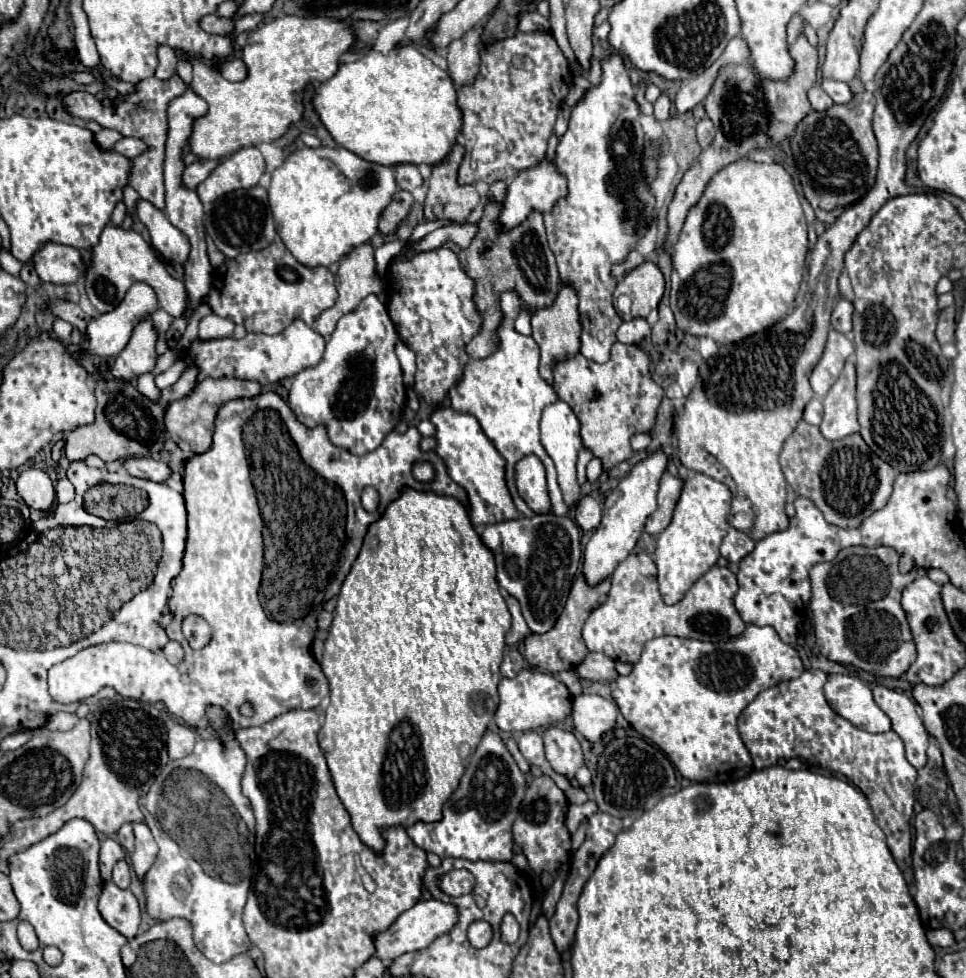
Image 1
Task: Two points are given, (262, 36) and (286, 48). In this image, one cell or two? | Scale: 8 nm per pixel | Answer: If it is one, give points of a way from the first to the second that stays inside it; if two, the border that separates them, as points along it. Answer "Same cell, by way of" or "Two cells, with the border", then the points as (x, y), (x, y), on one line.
Same cell, by way of (274, 43)

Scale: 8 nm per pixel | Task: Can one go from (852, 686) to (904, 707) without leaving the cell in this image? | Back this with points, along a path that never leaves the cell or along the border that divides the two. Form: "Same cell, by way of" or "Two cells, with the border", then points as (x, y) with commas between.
Two cells, with the border (871, 683), (873, 699), (879, 706), (879, 709), (891, 720), (892, 730)

